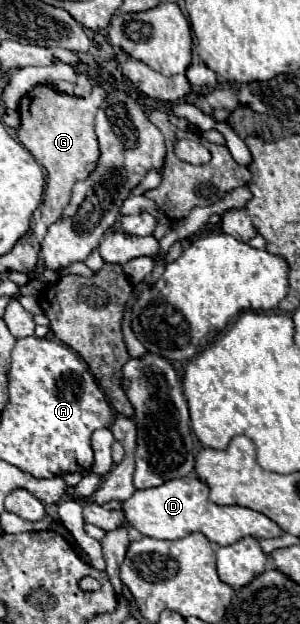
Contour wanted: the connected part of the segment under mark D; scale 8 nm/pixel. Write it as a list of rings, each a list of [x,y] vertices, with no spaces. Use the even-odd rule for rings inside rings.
[[[195,473],[181,479],[171,479],[161,487],[137,489],[127,501],[121,503],[121,507],[127,523],[135,527],[139,533],[153,539],[181,539],[195,531],[201,531],[209,541],[217,545],[231,545],[247,535],[253,535],[257,539],[271,539],[283,533],[279,525],[263,513],[239,505],[225,507],[211,503],[207,483],[201,481]]]

